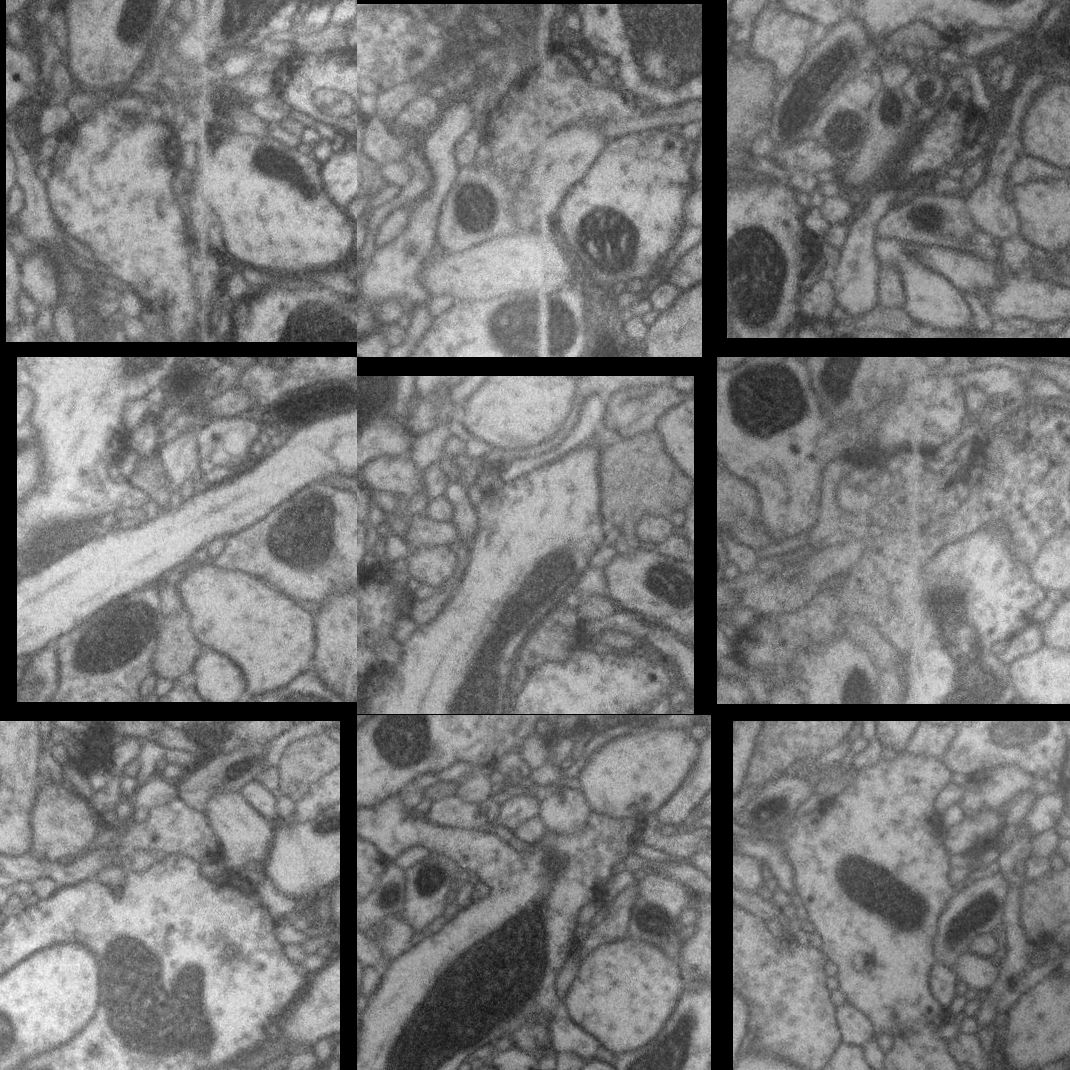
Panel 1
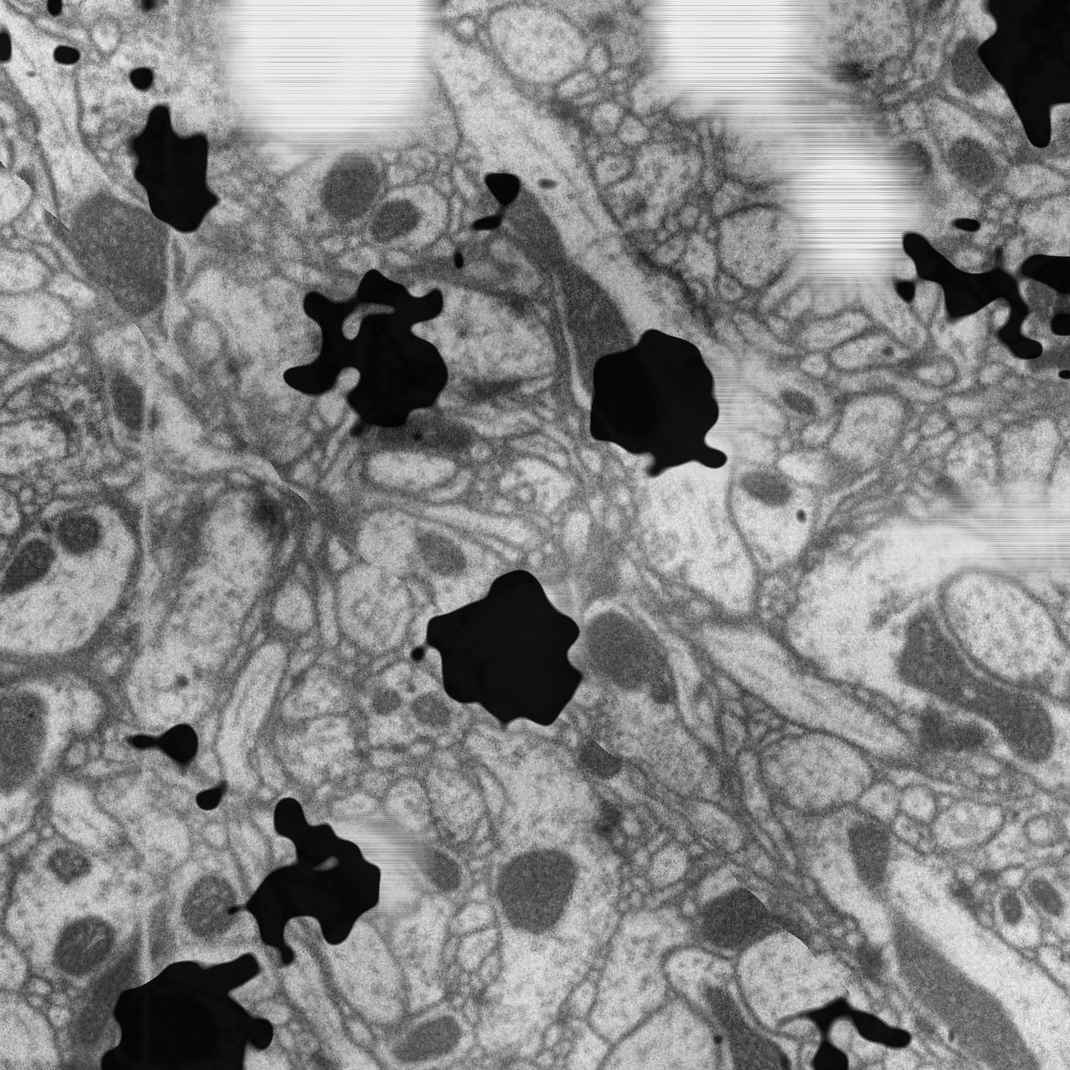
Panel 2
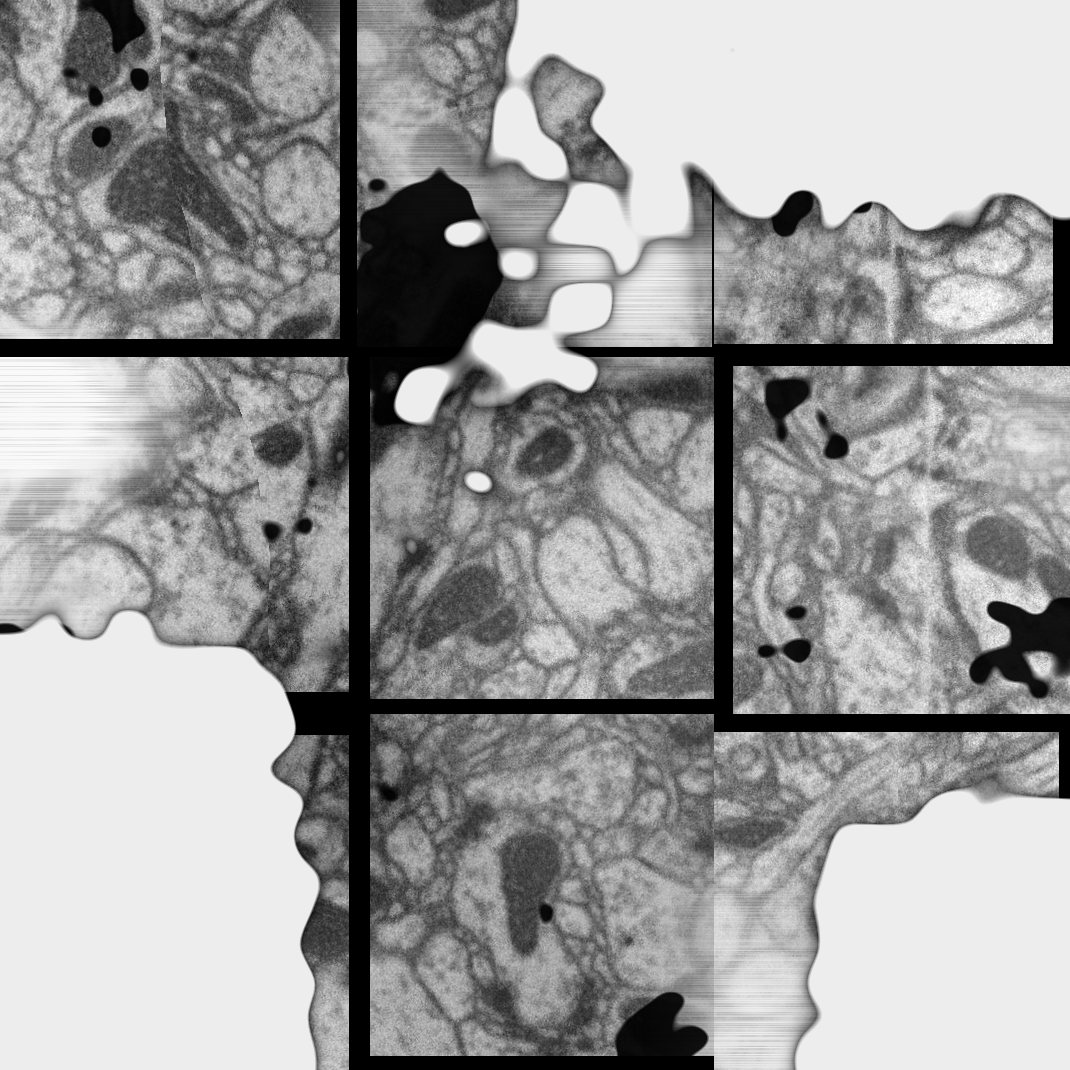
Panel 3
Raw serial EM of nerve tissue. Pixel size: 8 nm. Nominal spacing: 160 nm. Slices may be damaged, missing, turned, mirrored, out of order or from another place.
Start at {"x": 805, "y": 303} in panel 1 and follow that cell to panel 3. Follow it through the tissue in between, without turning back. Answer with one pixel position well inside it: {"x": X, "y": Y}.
{"x": 39, "y": 311}

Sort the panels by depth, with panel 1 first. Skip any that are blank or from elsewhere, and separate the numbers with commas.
1, 2, 3

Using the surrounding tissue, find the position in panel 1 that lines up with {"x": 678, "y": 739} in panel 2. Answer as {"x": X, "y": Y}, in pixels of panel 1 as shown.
{"x": 780, "y": 734}

